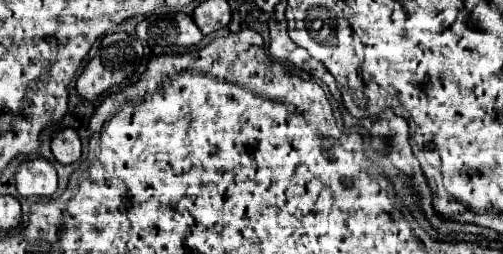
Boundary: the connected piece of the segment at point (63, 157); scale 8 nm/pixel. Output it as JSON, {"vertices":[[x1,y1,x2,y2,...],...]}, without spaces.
{"vertices":[[60,128,52,134,50,148,60,164,72,164,80,158,80,138,74,128]]}

